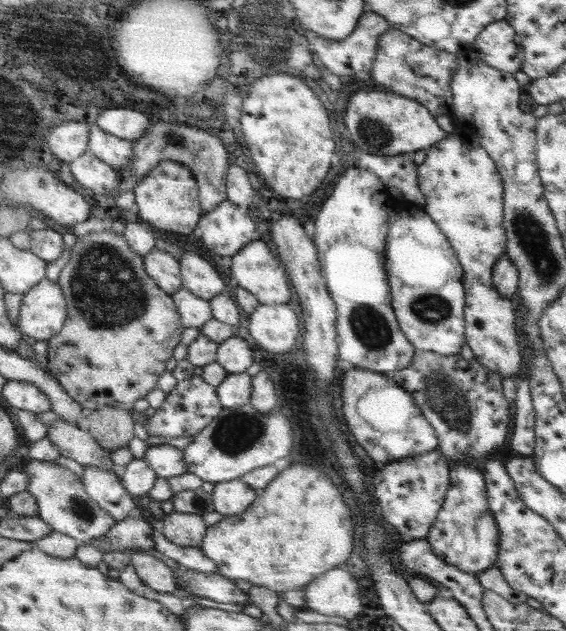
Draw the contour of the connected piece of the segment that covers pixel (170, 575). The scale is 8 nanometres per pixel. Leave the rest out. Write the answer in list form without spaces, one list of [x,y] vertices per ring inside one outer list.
[[[133,550],[129,554],[131,564],[135,568],[135,572],[157,592],[175,592],[175,588],[179,588],[179,584],[173,580],[175,578],[175,570],[161,560],[159,556],[155,556],[149,550]]]

